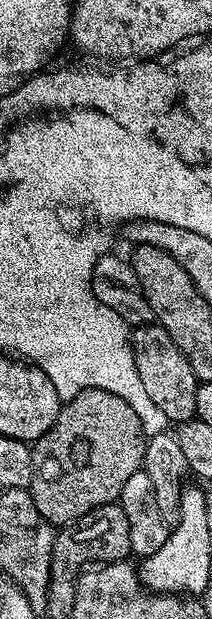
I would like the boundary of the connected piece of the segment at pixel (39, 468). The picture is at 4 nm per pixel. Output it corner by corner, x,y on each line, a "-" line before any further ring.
91,388
61,403
54,426
31,445
30,491
38,514
53,526
63,526
98,506
117,503
130,474
143,469
145,443
146,433
134,406
118,394

